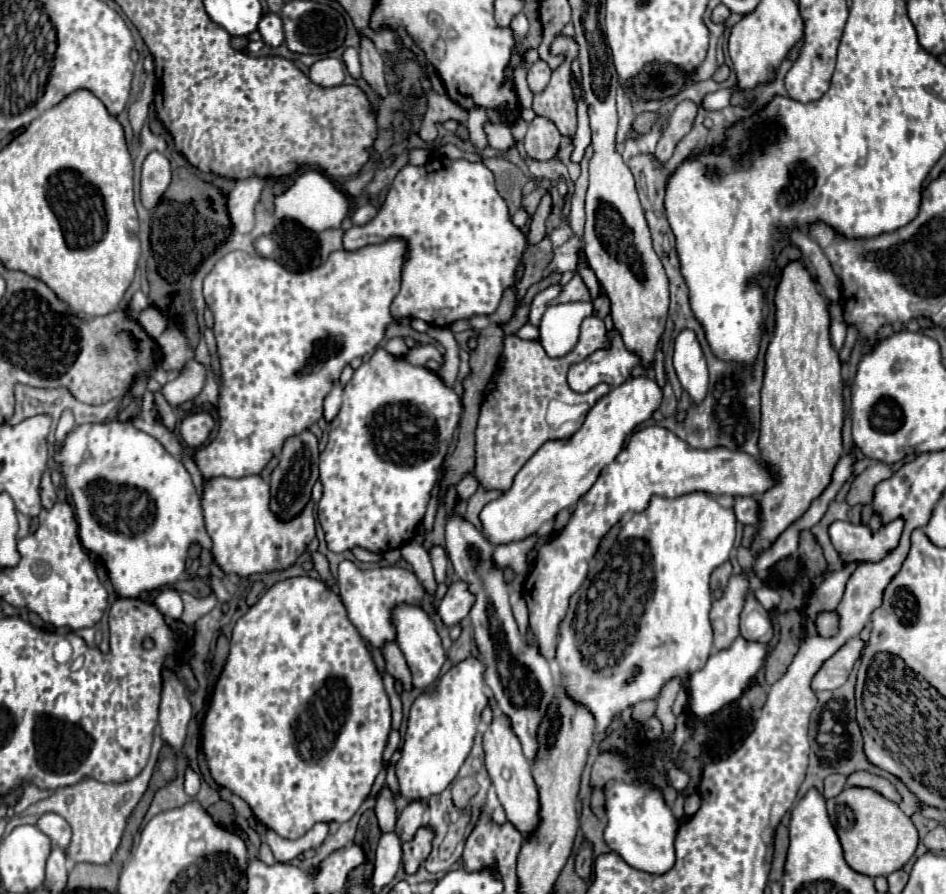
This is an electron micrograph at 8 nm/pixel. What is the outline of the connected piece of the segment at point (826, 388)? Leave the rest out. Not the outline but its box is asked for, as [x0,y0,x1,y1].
[754,260,844,550]

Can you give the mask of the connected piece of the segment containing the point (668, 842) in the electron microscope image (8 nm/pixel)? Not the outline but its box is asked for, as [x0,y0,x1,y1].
[604,780,678,874]

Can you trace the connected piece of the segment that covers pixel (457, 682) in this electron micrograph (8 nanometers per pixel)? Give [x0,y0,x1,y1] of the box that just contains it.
[396,658,488,800]

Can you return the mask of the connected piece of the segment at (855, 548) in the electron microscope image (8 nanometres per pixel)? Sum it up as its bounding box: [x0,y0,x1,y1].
[830,518,904,562]

